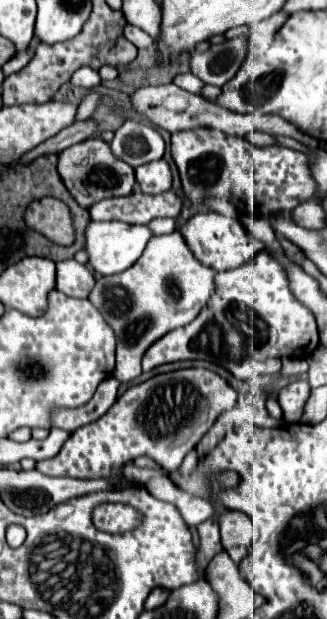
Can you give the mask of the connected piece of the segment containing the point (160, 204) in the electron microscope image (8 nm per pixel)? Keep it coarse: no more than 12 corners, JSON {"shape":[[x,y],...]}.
{"shape":[[132,192],[90,208],[92,220],[148,224],[178,216],[182,200]]}

